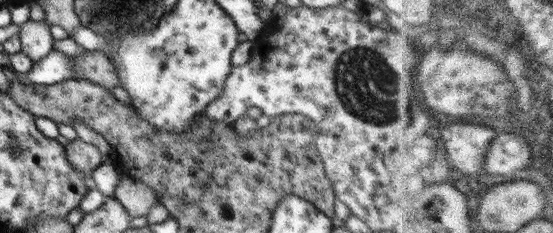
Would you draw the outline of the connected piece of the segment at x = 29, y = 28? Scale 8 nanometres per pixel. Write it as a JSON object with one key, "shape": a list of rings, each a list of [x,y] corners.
{"shape":[[[27,20],[20,25],[18,36],[22,43],[21,52],[29,56],[34,63],[53,51],[54,39],[46,21]]]}

